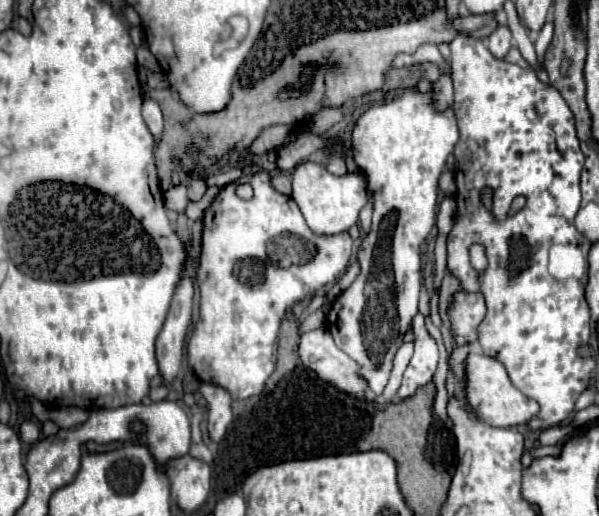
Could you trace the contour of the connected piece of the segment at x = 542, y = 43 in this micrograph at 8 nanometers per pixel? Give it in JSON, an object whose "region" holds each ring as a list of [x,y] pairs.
{"region":[[[546,23],[538,35],[538,41],[536,41],[536,53],[538,53],[538,63],[542,65],[542,59],[544,59],[544,51],[548,49],[550,45],[550,39],[552,39],[552,33],[554,33],[554,27],[552,23]]]}

